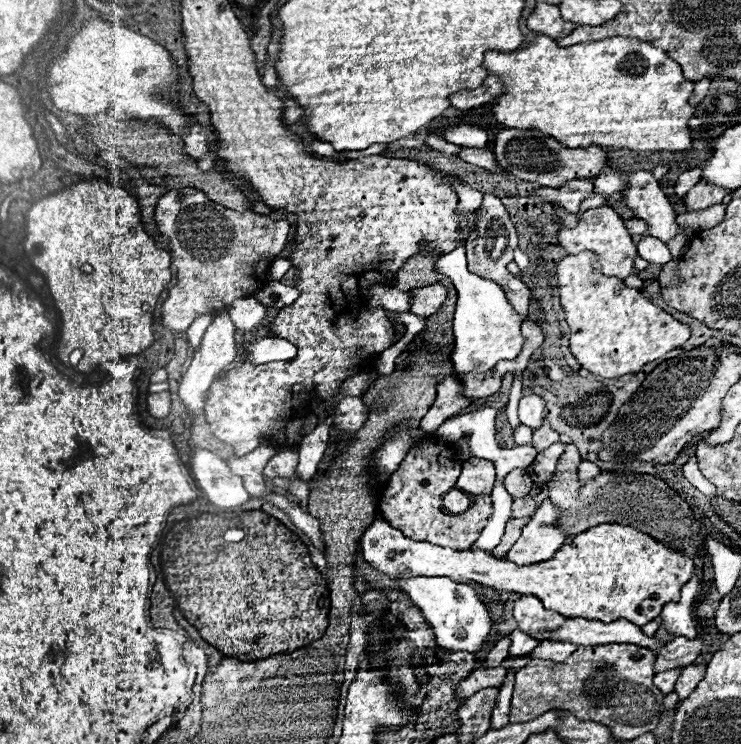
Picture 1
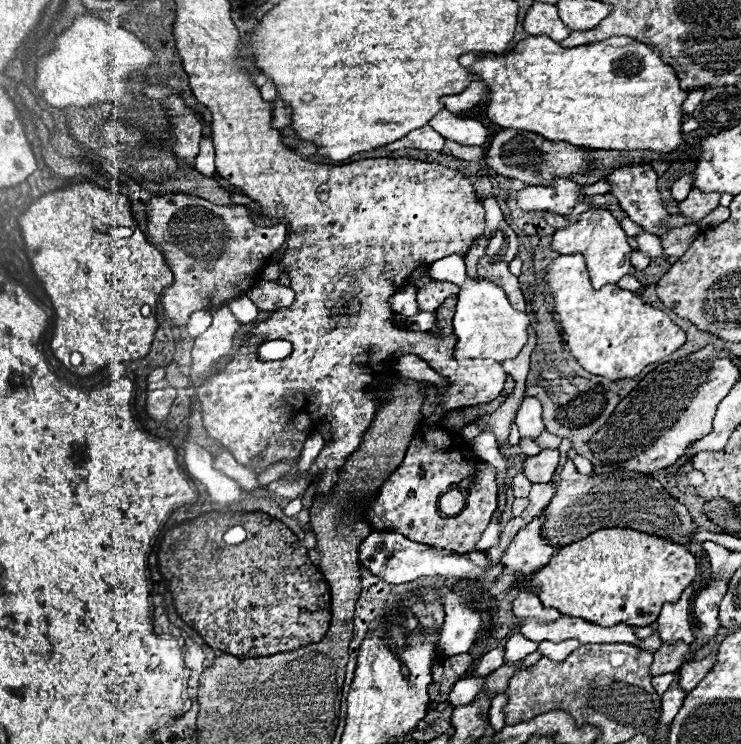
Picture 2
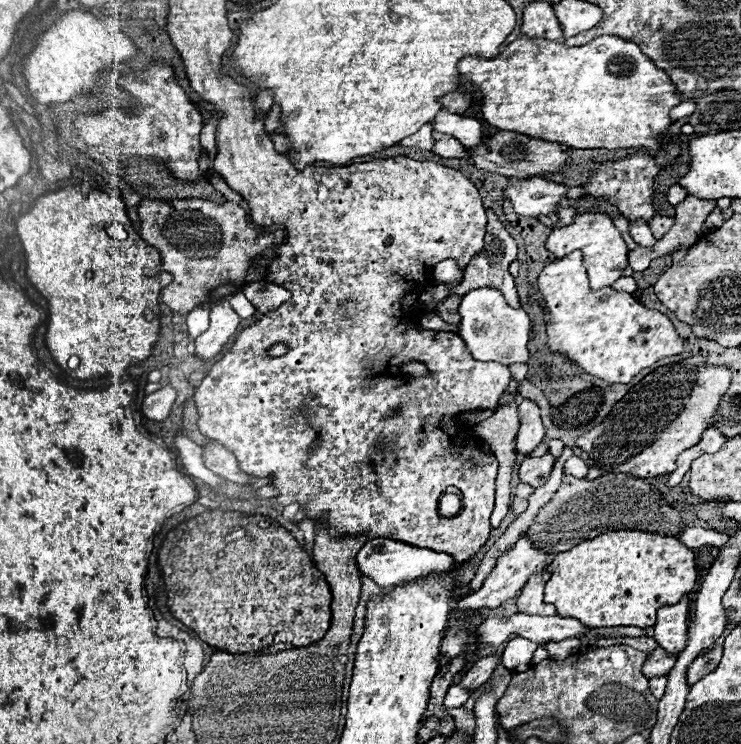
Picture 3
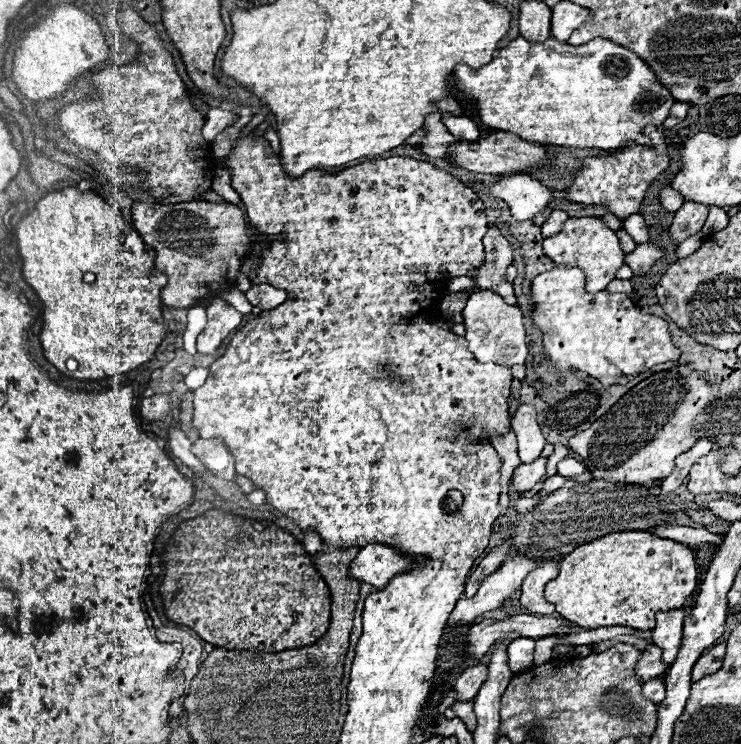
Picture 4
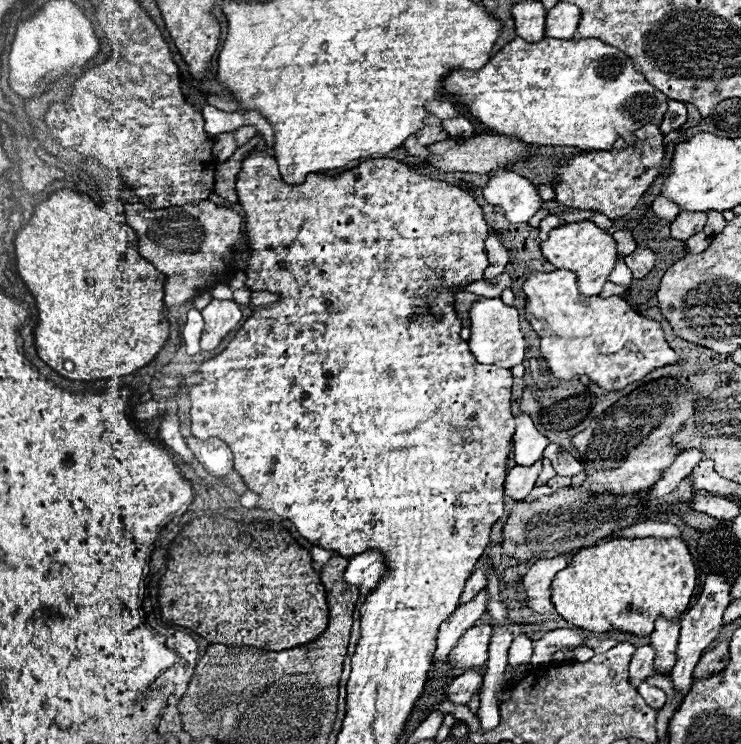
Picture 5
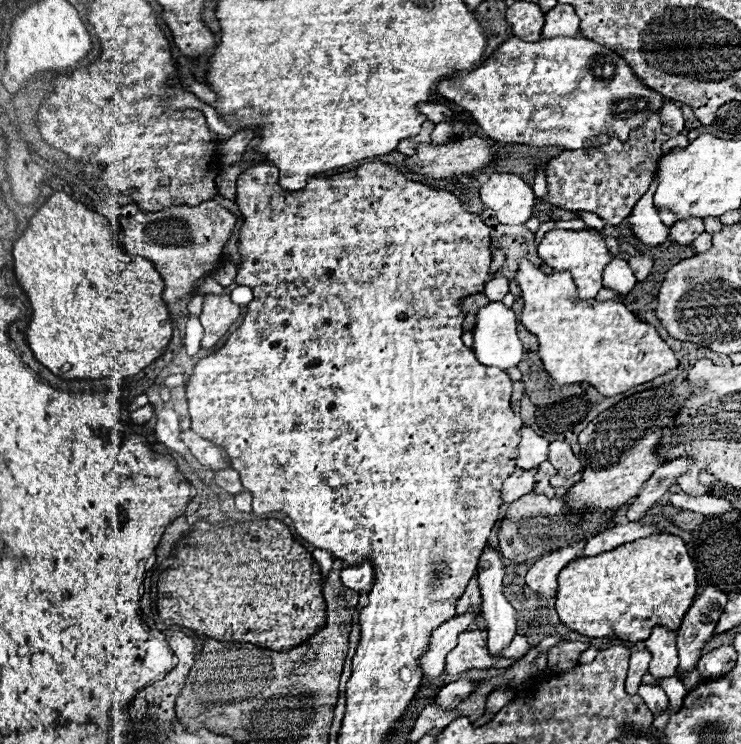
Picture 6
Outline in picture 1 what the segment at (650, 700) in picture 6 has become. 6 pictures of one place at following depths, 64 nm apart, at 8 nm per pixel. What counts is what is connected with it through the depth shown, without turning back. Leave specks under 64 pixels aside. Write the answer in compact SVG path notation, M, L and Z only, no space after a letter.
M676 668L676 670L668 670L668 672L656 674L656 676L654 676L656 688L658 688L662 694L672 692L672 690L674 690L674 684L676 684L676 680L678 680L678 676L680 676L680 672L682 672L682 670Z

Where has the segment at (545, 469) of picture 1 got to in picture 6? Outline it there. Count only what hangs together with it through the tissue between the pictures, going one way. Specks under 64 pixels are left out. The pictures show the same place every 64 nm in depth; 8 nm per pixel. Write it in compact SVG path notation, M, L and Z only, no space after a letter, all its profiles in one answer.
M516 468L514 474L502 482L502 490L500 490L502 504L512 504L520 496L528 494L534 488L534 474L536 474L536 470Z

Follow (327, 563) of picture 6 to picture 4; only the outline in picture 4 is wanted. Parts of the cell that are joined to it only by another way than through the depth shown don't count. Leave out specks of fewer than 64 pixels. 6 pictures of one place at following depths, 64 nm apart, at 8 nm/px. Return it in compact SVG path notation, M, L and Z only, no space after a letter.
M310 532L310 534L304 534L304 548L306 548L312 556L316 556L316 554L322 550L322 542L318 540L318 536L314 536L314 532Z

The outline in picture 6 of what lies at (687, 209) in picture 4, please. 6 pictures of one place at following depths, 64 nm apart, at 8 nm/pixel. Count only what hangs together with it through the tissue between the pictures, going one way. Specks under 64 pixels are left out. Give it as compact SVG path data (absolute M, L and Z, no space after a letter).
M692 218L692 220L676 222L674 228L670 228L670 238L672 238L672 242L676 242L680 246L690 246L696 240L696 236L702 232L704 232L704 220Z

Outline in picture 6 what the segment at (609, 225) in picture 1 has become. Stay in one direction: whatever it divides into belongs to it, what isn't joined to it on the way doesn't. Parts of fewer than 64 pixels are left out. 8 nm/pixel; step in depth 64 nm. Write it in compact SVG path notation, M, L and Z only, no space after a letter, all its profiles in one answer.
M550 230L542 242L538 244L538 256L544 264L554 268L556 272L570 272L574 284L578 288L580 300L596 298L598 290L602 288L602 272L612 258L604 240L598 236L596 230Z

